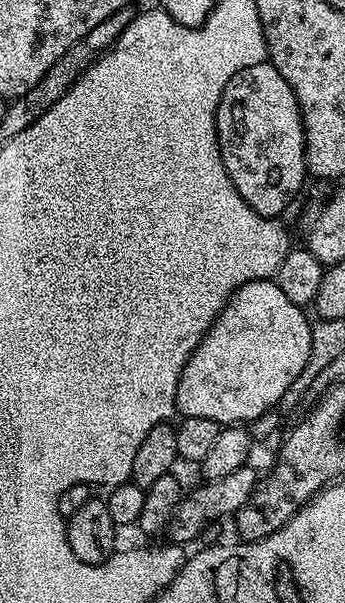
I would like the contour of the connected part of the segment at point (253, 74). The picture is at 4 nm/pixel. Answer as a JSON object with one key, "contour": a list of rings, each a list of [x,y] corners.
{"contour":[[[270,63],[245,67],[225,87],[219,100],[215,116],[215,130],[219,136],[219,150],[225,163],[225,171],[229,171],[229,179],[233,179],[233,187],[262,217],[278,218],[279,213],[287,209],[287,204],[299,193],[303,180],[308,180],[307,160],[305,159],[305,135],[303,134],[303,116],[299,110],[297,99],[281,79],[281,71]]]}

